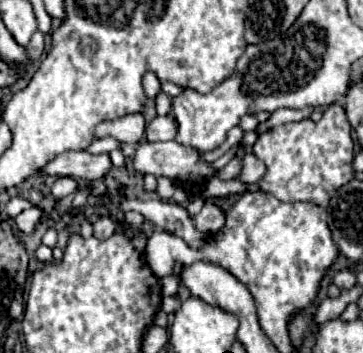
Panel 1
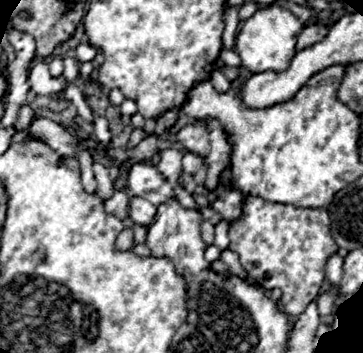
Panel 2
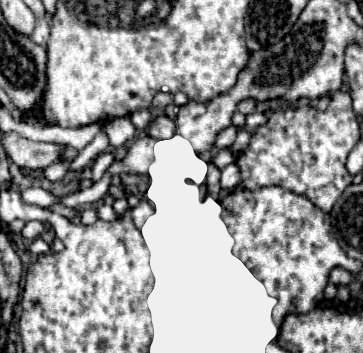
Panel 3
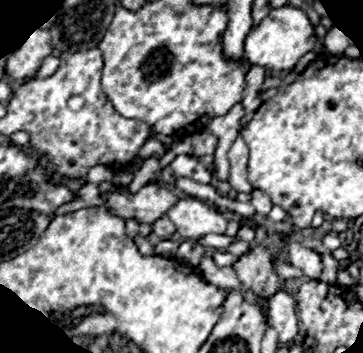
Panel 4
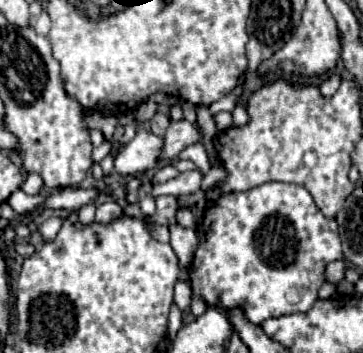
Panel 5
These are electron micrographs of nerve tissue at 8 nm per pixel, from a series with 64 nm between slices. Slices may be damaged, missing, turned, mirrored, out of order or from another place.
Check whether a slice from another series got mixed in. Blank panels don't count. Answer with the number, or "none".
none

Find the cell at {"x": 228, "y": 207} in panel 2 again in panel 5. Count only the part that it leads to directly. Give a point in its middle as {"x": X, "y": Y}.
{"x": 218, "y": 175}

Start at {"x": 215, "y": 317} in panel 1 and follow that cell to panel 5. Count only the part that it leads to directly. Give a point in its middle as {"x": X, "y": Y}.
{"x": 200, "y": 352}

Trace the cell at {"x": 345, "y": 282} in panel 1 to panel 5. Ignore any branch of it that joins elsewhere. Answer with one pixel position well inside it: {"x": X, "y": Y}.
{"x": 336, "y": 272}

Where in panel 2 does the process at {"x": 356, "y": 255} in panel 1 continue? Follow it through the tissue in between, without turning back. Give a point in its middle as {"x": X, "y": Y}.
{"x": 360, "y": 212}

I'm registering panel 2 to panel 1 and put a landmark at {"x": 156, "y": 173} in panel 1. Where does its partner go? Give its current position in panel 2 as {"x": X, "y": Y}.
{"x": 156, "y": 169}

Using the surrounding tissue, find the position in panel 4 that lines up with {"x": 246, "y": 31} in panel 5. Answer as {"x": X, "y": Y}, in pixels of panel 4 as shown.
{"x": 35, "y": 240}

